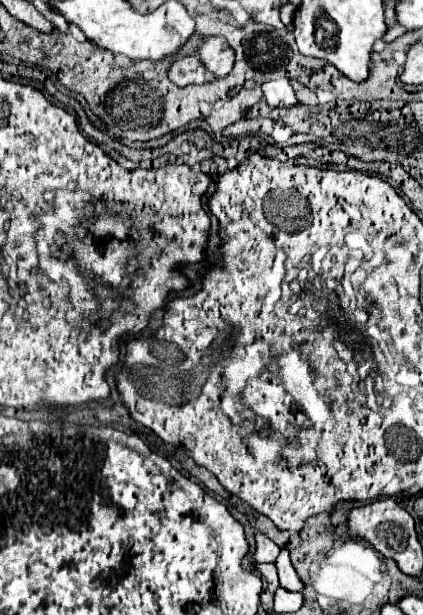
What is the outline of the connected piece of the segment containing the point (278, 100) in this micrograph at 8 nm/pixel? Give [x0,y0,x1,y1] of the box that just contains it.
[263,79,299,107]

